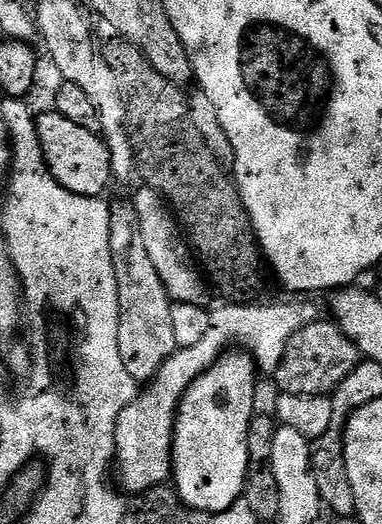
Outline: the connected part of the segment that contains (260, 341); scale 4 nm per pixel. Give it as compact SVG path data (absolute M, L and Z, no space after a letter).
M290 300L294 301L282 301L279 305L222 305L218 310L213 310L204 339L192 347L175 349L157 375L132 403L128 403L120 415L116 429L116 481L123 485L121 488L127 494L141 495L147 489L155 489L171 480L178 405L194 380L212 368L219 357L233 346L230 345L233 341L239 341L242 344L239 346L249 350L263 374L272 375L277 371L290 340L320 317L317 307L310 302L313 300Z

